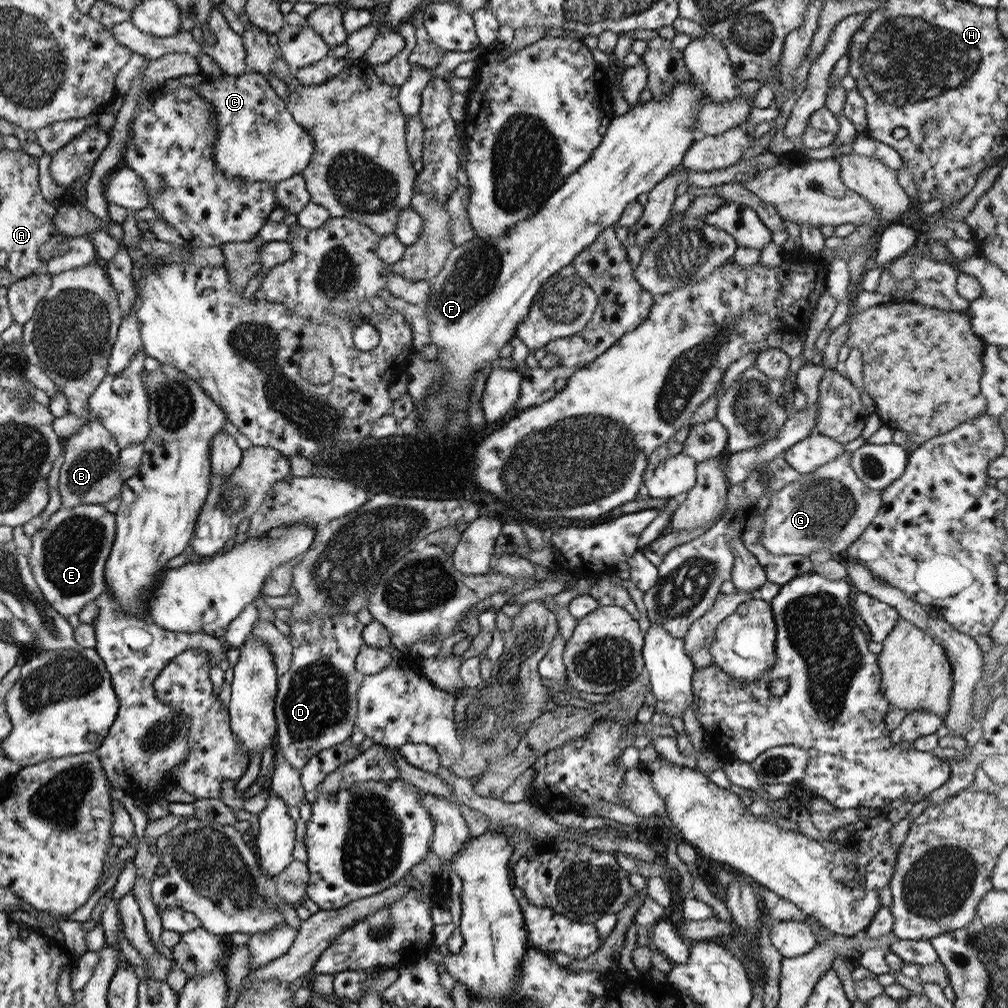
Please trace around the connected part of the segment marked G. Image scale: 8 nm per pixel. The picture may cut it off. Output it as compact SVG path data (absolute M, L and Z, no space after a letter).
M841 453L772 494L764 510L765 521L757 544L777 556L808 556L816 550L827 550L830 555L843 554L847 546L869 526L881 503L878 494L857 478L849 465L849 457L849 454Z

